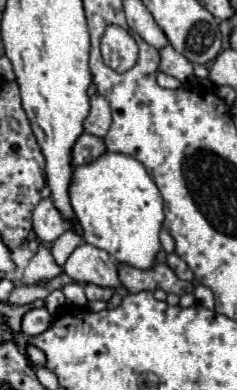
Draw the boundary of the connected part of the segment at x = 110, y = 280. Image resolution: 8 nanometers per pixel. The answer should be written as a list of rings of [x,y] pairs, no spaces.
[[[80,244],[66,264],[62,266],[64,272],[76,282],[84,284],[98,284],[98,286],[114,286],[120,288],[120,280],[116,278],[116,264],[110,260],[110,256],[92,246],[92,244]]]

